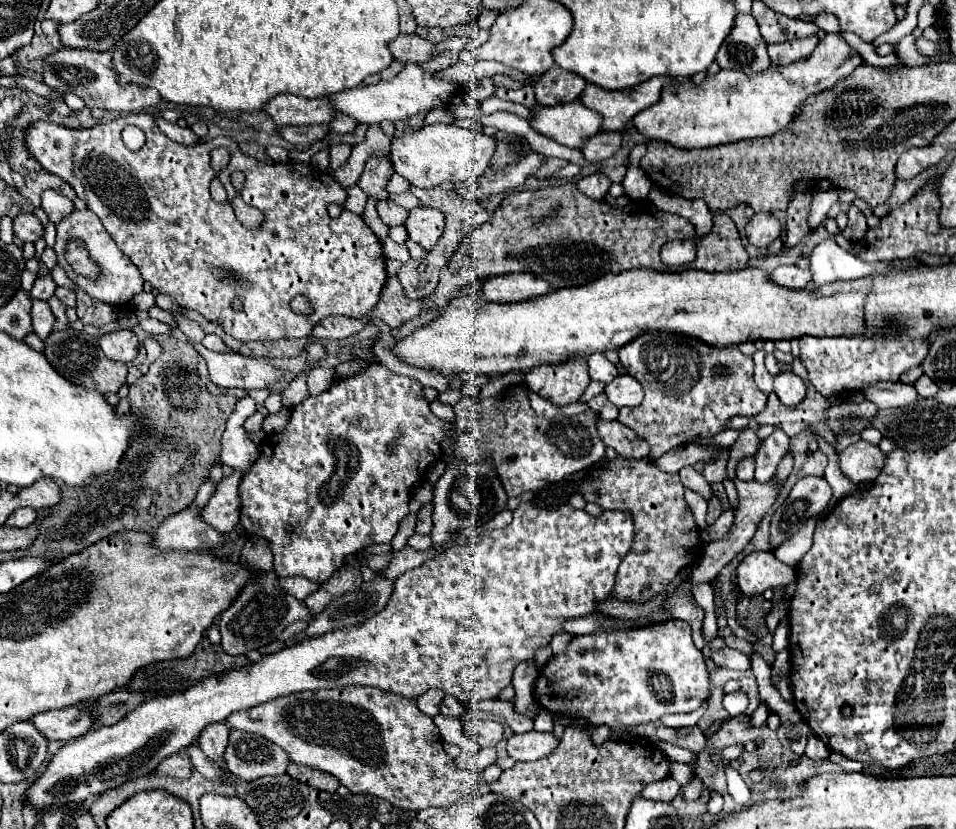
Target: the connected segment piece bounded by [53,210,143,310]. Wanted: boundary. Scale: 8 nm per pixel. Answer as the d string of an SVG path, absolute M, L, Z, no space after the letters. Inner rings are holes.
M73 210L67 218L63 218L63 220L57 224L57 242L55 242L53 248L55 248L55 252L57 252L57 262L59 262L59 266L67 272L67 276L69 276L81 290L85 290L85 292L87 292L91 298L95 298L95 300L101 300L101 302L105 302L105 304L113 304L113 308L121 306L121 308L127 310L127 308L129 308L129 298L133 298L135 294L141 294L141 292L143 292L143 278L141 278L137 266L117 248L117 244L111 240L111 236L107 234L107 230L103 228L101 220L99 220L91 210L83 210L83 212ZM69 238L83 238L83 240L87 240L87 250L89 250L91 258L98 263L100 268L103 268L99 282L91 282L91 280L81 278L81 276L75 274L75 272L71 270L71 266L65 262L65 256L63 256L63 254L65 254L65 244L67 244Z

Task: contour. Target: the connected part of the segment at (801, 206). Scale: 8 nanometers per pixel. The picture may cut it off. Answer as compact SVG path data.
M795 193L789 200L787 208L787 244L795 246L803 240L809 228L809 208L811 208L812 195L809 193Z

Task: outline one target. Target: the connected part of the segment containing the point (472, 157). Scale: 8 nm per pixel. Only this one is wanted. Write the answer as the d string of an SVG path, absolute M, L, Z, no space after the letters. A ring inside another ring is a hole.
M433 124L417 132L397 134L391 142L391 160L395 172L417 188L435 188L439 184L465 182L483 176L491 168L495 140L487 134L459 128L455 124Z

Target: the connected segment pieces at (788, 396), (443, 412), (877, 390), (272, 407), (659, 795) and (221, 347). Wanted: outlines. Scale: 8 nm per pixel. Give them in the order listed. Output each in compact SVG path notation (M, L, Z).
M781 372L773 378L773 392L785 406L797 406L805 398L805 384L793 372Z
M439 400L431 402L431 412L433 412L437 418L441 418L441 420L455 420L453 406L449 406L449 404L443 404L443 402L439 402Z
M881 382L863 390L865 398L877 404L879 408L903 408L917 402L917 390L911 384L903 382Z
M273 392L273 394L269 394L269 398L265 400L265 406L267 406L267 410L269 410L271 414L281 412L281 410L285 408L283 402L281 402L281 392Z
M667 776L665 780L659 780L659 782L653 782L653 784L647 784L641 792L641 796L649 798L649 800L661 800L661 802L671 802L675 798L675 794L679 792L679 782L671 776Z
M207 334L205 340L203 340L203 346L213 352L231 352L231 350L225 346L225 342L223 342L219 336L215 336L215 334Z

